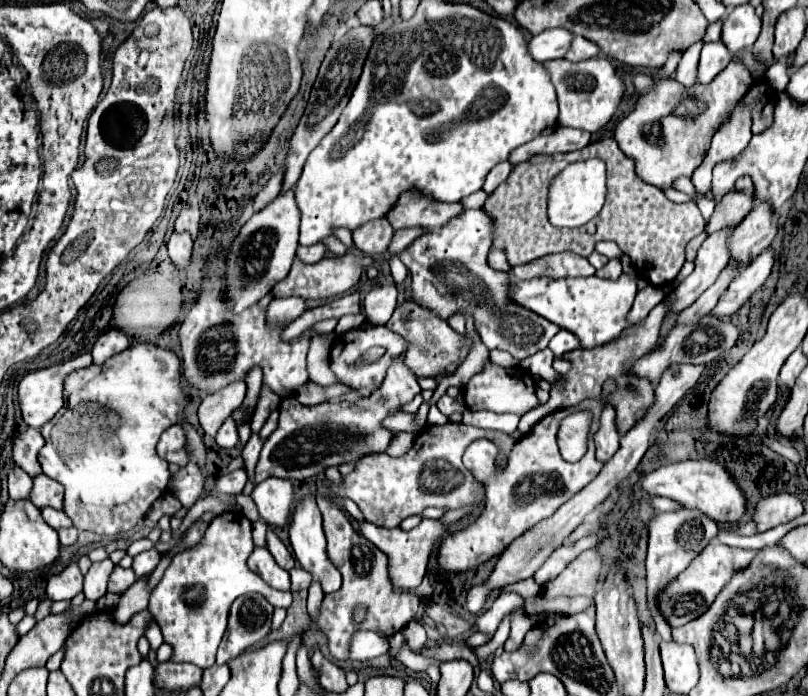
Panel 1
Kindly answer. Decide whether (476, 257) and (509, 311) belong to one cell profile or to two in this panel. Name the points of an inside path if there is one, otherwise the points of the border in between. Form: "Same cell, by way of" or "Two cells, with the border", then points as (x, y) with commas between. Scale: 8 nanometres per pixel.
Same cell, by way of (494, 285)

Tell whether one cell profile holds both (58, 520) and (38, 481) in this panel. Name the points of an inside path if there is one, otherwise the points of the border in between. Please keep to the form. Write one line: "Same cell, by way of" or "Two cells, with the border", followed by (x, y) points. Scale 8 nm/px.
Two cells, with the border (41, 509), (51, 507), (55, 510), (63, 511)

